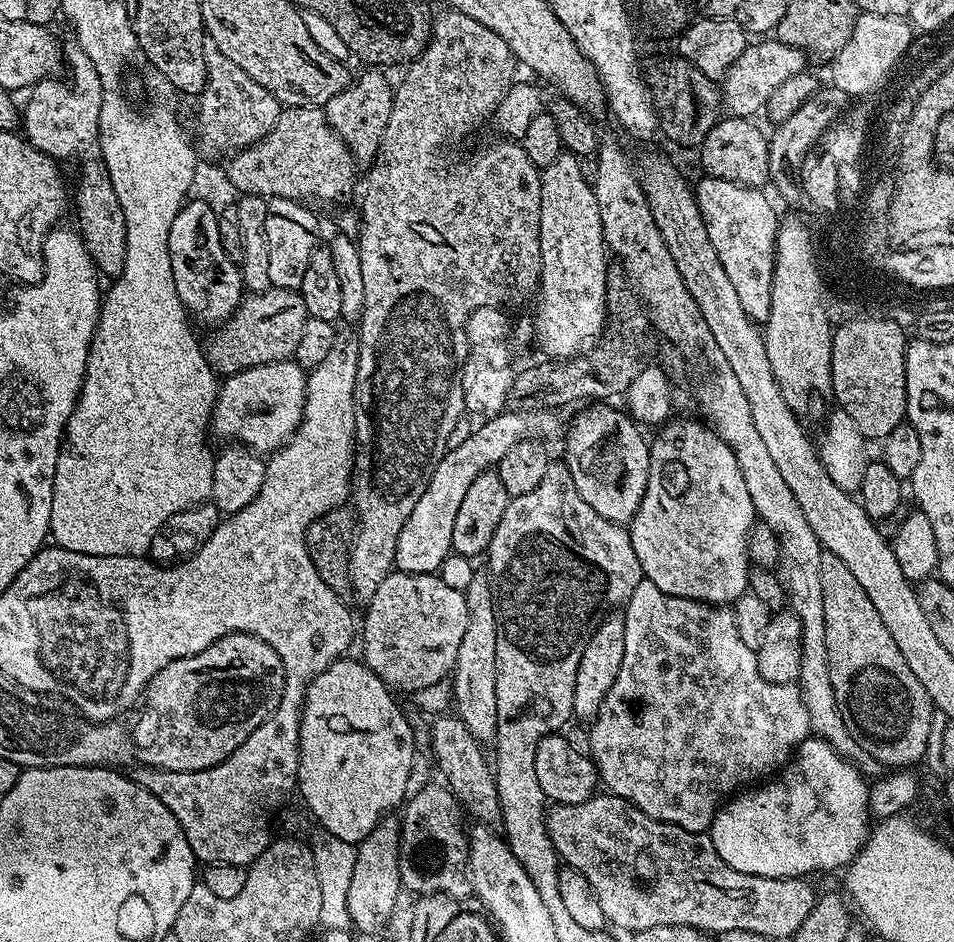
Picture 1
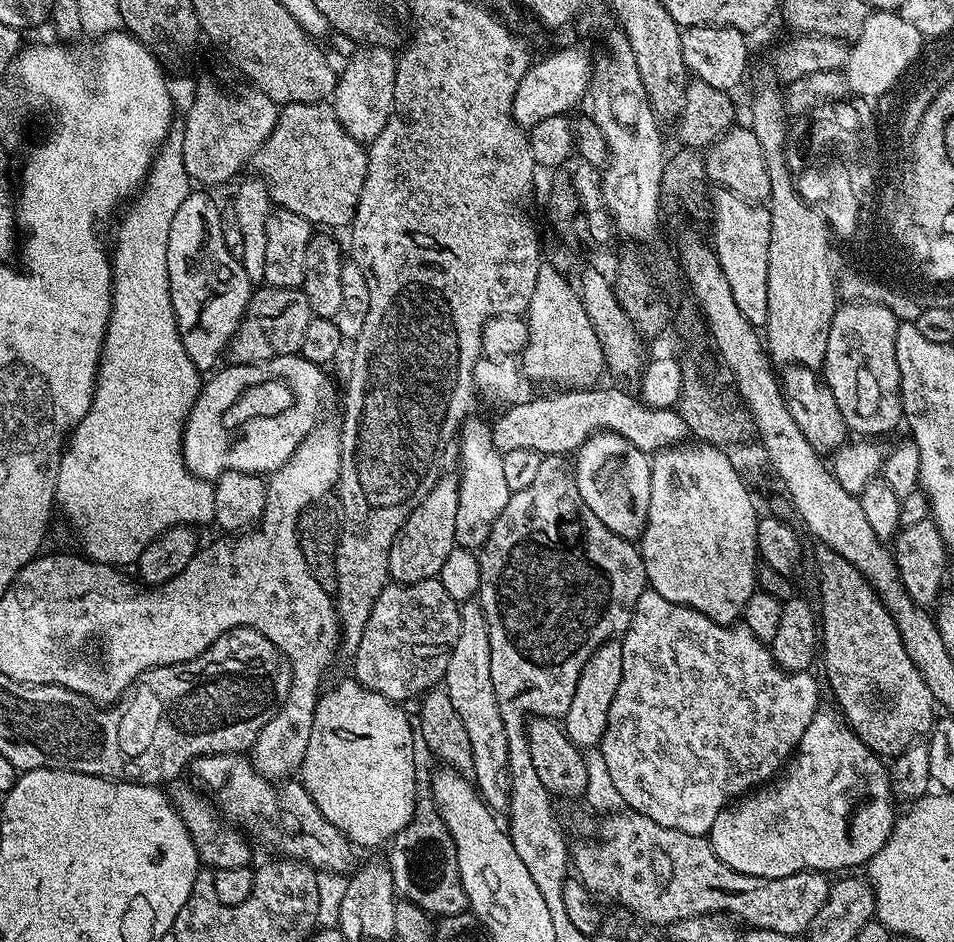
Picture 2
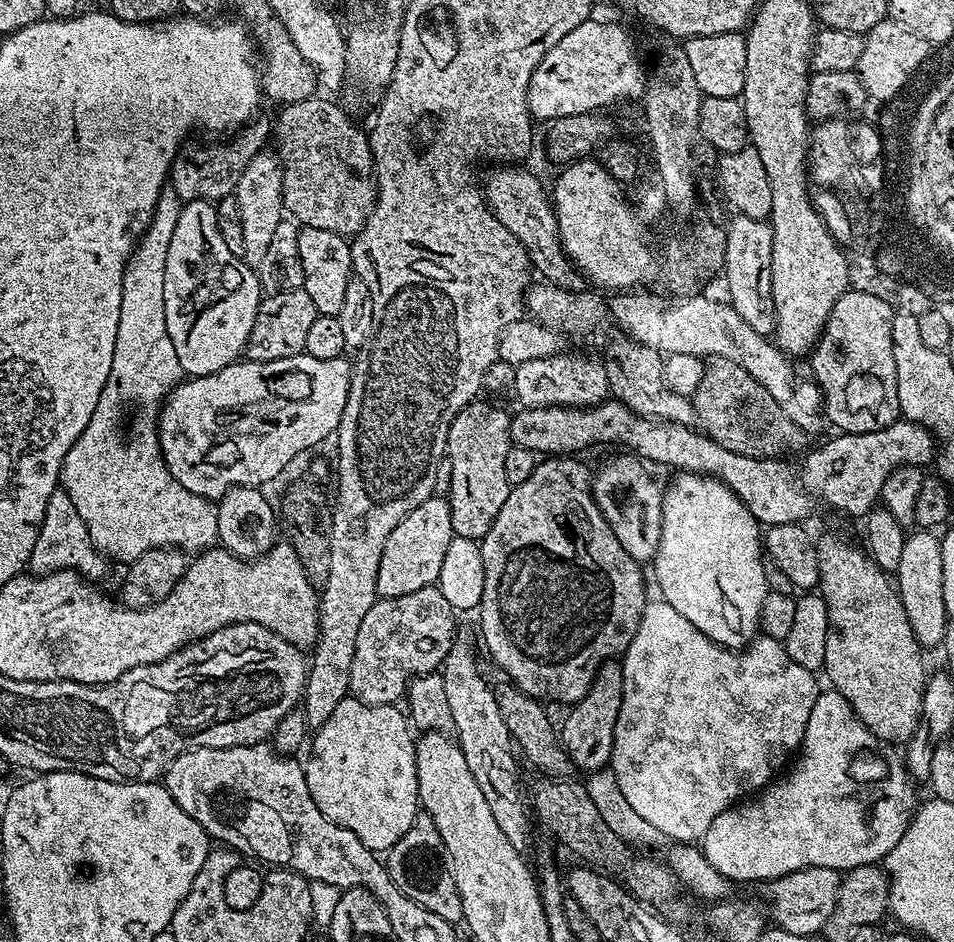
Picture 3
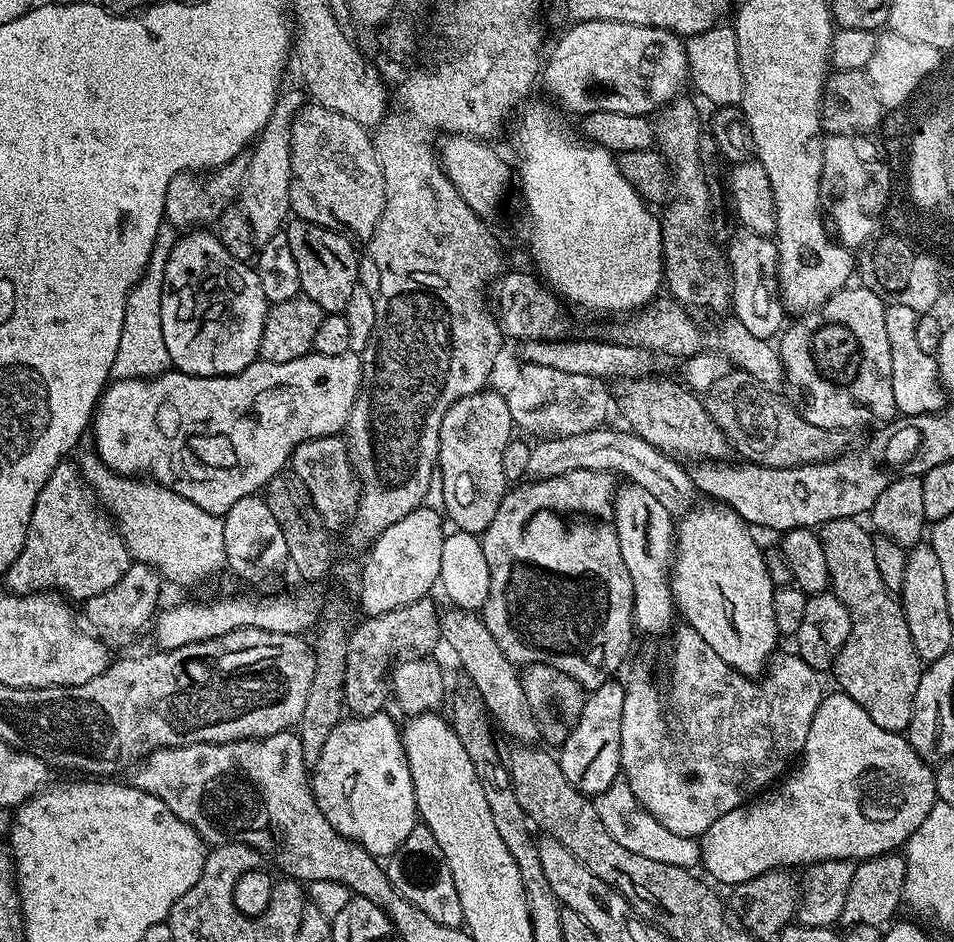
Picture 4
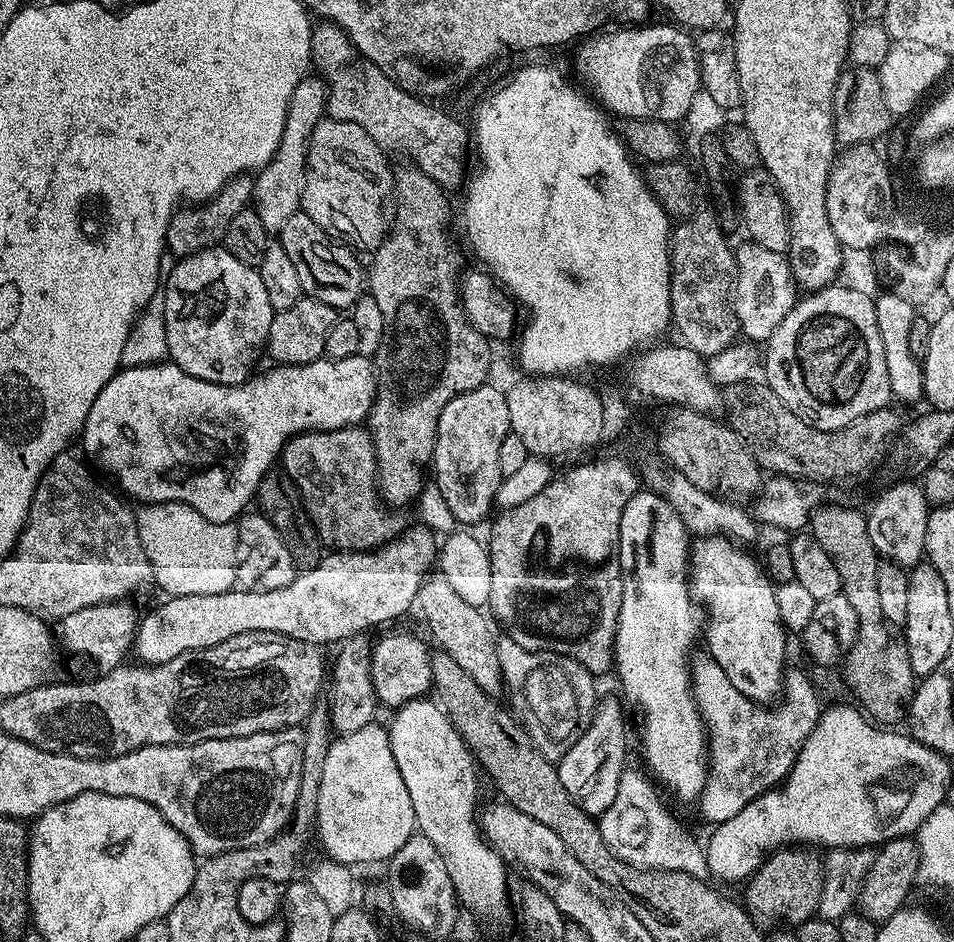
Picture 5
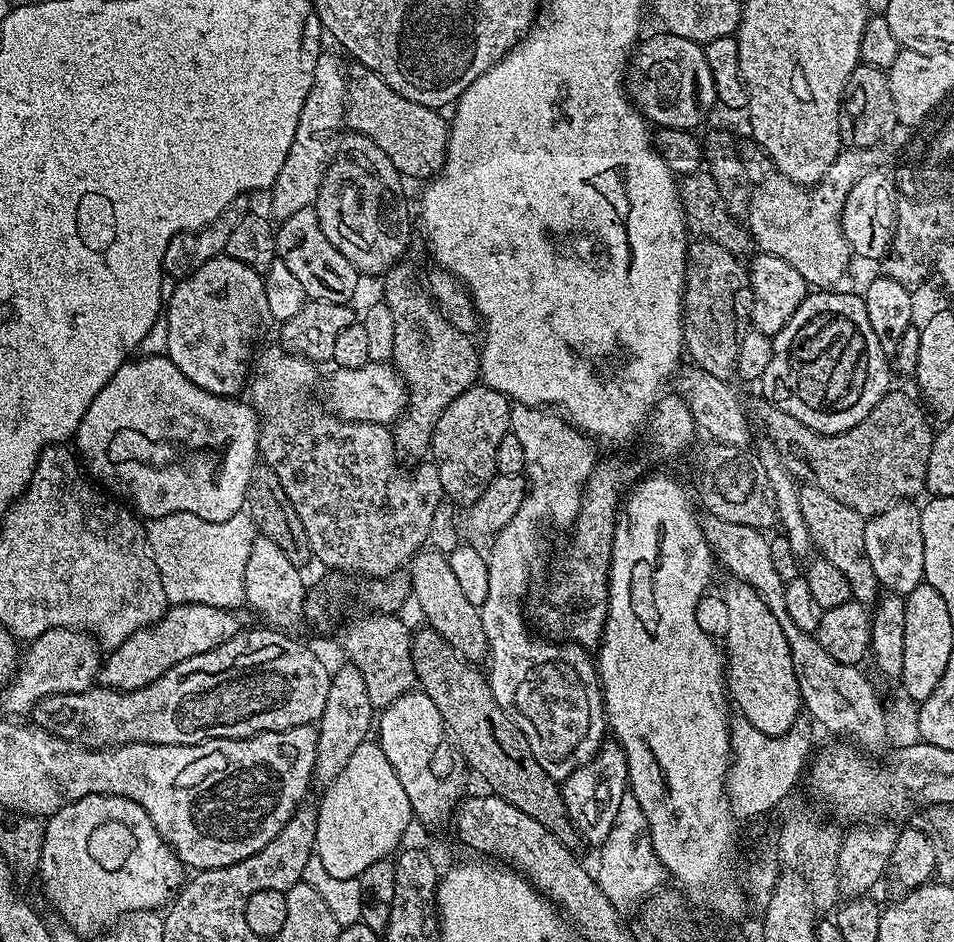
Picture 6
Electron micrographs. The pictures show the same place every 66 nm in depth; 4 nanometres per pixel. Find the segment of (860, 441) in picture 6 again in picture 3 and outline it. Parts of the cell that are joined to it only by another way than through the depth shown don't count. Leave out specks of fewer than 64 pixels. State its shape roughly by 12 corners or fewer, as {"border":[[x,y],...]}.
{"border":[[703,359],[702,434],[746,457],[800,451],[807,433],[740,363]]}

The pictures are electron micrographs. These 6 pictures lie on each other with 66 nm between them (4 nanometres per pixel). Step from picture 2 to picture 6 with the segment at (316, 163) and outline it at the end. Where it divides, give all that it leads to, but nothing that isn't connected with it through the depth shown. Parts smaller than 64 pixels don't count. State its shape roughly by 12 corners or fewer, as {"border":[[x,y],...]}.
{"border":[[348,130],[314,207],[365,277],[408,246],[405,181]]}

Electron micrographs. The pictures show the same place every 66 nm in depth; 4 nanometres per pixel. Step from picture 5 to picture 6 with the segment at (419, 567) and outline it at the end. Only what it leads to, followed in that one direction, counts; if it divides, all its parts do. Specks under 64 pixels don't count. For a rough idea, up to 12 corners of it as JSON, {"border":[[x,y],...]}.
{"border":[[169,607],[103,657],[99,683],[145,688],[242,631],[240,614]]}

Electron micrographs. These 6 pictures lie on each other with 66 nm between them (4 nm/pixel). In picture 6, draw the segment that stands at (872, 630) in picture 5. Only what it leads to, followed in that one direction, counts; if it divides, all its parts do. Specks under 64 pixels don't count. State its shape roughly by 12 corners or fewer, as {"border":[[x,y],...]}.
{"border":[[801,487],[813,549],[865,606],[881,587],[866,558],[866,517]]}

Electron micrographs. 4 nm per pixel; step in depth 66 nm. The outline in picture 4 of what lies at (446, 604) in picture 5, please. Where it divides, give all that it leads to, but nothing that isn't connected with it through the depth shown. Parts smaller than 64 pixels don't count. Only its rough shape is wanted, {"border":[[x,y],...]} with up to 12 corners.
{"border":[[452,608],[440,616],[489,717],[524,746],[540,723],[483,619]]}

